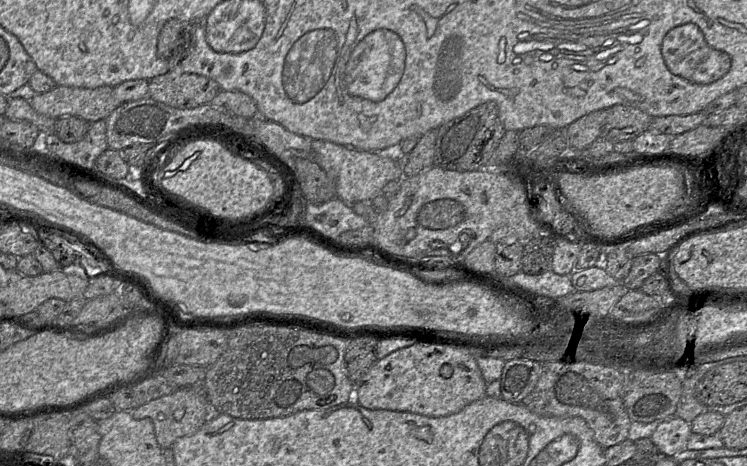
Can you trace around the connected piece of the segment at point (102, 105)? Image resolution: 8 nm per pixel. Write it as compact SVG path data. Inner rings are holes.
M56 85L48 92L36 93L29 100L33 109L51 119L58 119L64 116L80 117L88 122L95 122L106 119L110 113L117 107L116 100L112 96L113 87L100 86L97 88L76 88Z

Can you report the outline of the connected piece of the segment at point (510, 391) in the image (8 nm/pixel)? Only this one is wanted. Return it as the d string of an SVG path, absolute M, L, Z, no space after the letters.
M506 361L499 379L502 399L510 403L521 403L535 388L540 374L541 363L537 361Z

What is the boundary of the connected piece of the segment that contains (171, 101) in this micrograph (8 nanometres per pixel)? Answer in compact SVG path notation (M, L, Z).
M166 73L149 80L148 97L182 109L208 104L221 91L213 79L195 73Z

